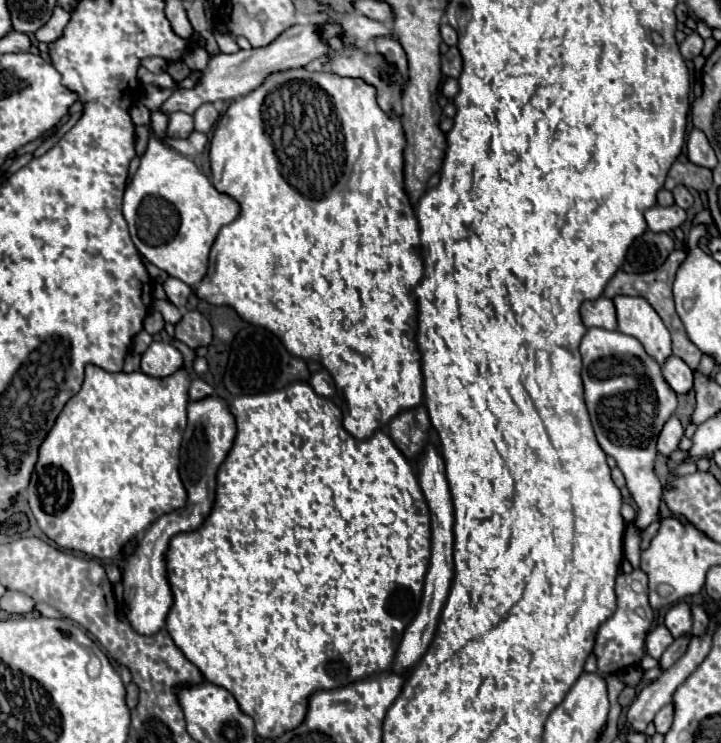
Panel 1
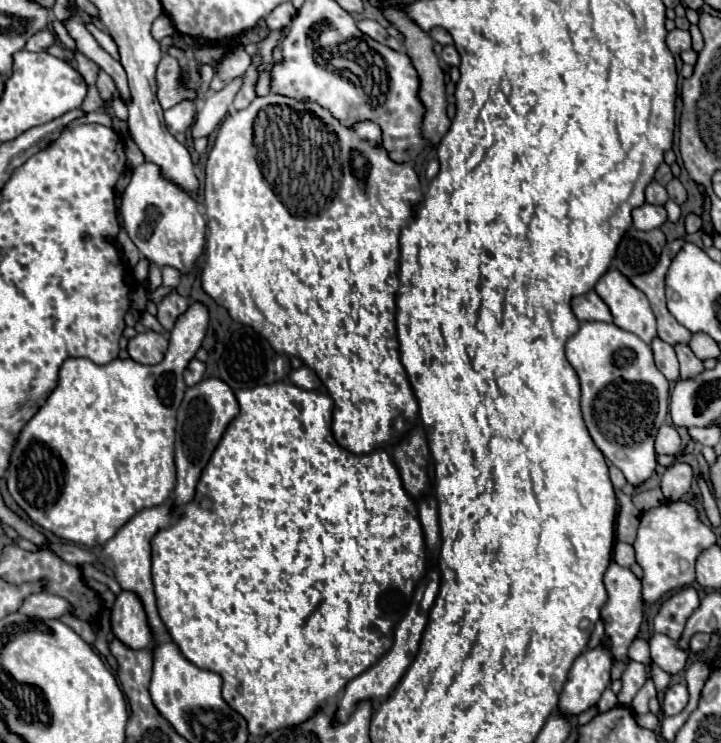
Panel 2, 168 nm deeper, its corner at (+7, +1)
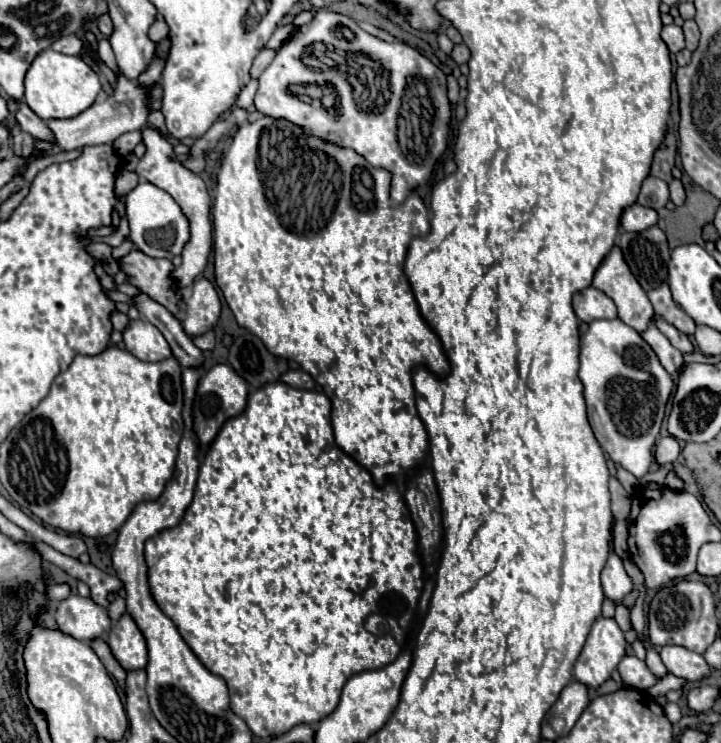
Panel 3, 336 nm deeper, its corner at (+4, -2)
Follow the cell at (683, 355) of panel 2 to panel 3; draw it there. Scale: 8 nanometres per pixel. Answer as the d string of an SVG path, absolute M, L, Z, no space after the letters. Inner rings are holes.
M653 315L653 325L671 341L673 347L677 347L681 353L689 353L693 351L693 345L691 341L687 339L687 335L683 335L679 329L671 327L671 323L667 323L665 319L659 319L659 315Z

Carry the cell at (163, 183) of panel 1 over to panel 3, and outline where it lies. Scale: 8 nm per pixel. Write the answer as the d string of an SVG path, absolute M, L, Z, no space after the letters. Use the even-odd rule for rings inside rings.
M141 181L125 199L127 205L127 219L131 229L131 241L137 249L141 249L149 257L165 257L171 259L175 255L181 255L183 245L189 239L189 221L181 213L179 205L173 201L169 193L155 187L153 183Z

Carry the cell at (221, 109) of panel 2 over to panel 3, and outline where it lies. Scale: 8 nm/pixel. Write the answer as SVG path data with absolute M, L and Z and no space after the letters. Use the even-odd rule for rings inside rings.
M263 49L257 57L255 57L255 61L253 61L253 67L251 67L251 77L259 77L261 73L263 73L263 69L275 59L275 49Z

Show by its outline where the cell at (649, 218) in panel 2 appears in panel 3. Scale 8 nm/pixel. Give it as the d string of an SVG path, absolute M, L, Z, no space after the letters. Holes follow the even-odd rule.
M635 203L627 209L623 209L619 223L625 231L639 233L639 231L645 231L645 229L657 225L657 213L651 207L643 207L643 205Z

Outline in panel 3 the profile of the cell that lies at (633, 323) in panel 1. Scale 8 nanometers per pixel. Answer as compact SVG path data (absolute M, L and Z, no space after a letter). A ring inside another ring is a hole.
M615 245L607 257L601 261L599 269L593 277L593 287L609 295L619 311L619 319L633 327L635 331L643 333L653 319L653 305L647 299L647 293L631 275L623 253Z

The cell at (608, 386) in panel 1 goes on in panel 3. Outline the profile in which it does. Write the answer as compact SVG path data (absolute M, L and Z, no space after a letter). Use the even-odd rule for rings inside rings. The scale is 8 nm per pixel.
M599 319L591 321L587 333L581 337L581 353L579 353L579 379L583 383L583 395L587 401L587 415L595 439L603 447L603 451L637 479L649 473L653 463L651 447L657 441L661 421L665 415L665 405L673 389L671 375L663 369L653 349L643 341L643 337L621 319Z

